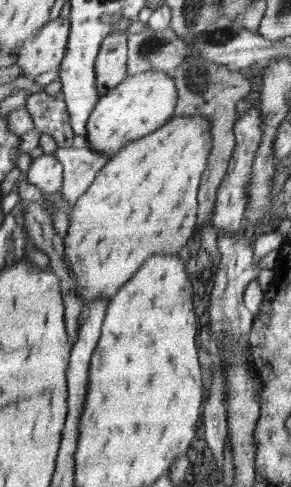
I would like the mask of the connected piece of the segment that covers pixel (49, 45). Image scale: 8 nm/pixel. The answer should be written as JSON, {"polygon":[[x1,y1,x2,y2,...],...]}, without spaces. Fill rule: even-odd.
{"polygon":[[59,16,45,23,17,53,17,65,22,75,34,80,37,75,60,67,67,49,69,34,69,18]]}

